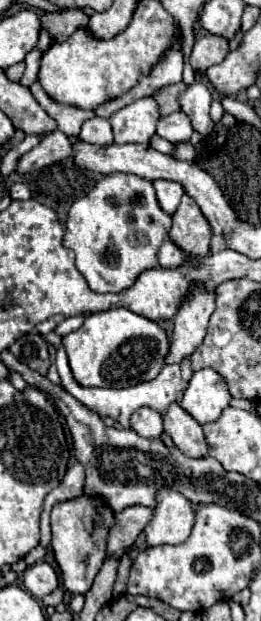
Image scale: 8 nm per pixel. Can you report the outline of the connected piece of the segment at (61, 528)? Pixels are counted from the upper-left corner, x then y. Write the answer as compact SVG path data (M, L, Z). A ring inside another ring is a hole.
M78 495L54 505L52 509L52 549L62 571L64 589L72 595L86 593L100 565L106 559L108 533L114 527L114 509L100 495Z

